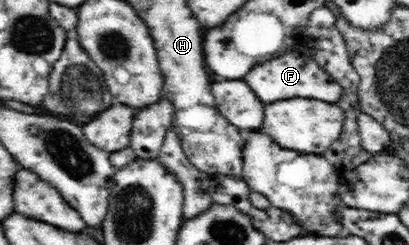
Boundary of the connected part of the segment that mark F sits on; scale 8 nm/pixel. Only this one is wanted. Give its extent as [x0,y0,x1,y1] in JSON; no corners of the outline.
[243,44,343,104]

